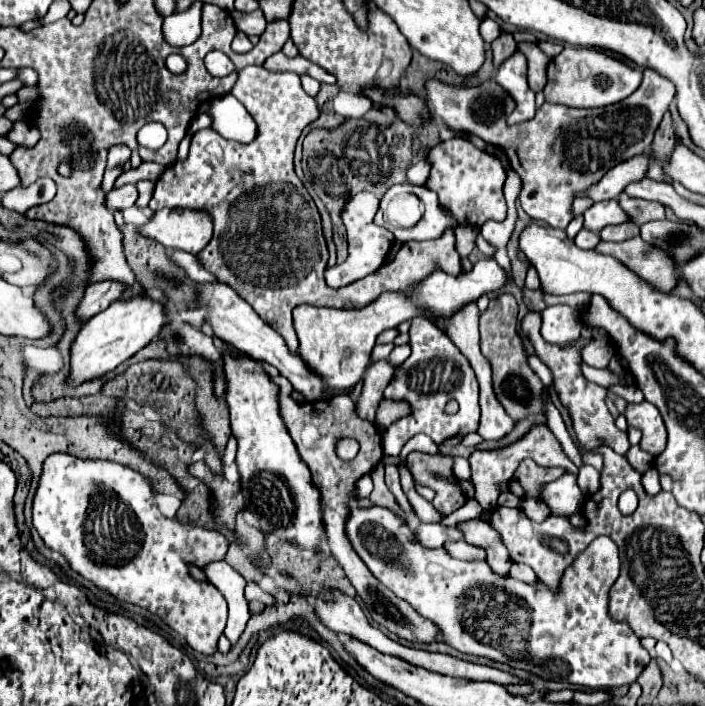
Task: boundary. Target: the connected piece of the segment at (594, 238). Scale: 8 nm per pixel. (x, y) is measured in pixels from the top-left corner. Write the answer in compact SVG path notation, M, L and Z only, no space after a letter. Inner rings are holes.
M582 229L578 235L576 235L576 245L580 247L580 249L594 249L598 243L600 243L600 237L596 235L596 233L592 233L592 231L588 231L588 229Z

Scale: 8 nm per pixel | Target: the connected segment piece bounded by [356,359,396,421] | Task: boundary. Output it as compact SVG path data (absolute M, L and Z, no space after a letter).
M388 359L374 361L368 367L368 371L364 375L364 387L362 387L358 405L356 405L356 411L358 411L360 417L364 417L368 421L374 421L376 407L382 401L382 393L384 393L386 385L392 381L394 369L396 367Z

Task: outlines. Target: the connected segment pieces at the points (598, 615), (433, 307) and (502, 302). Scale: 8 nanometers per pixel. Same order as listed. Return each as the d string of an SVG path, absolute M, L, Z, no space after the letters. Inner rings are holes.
M352 507L346 533L354 551L368 565L372 575L396 593L396 597L408 601L420 615L428 617L428 621L440 629L440 643L446 643L462 653L508 663L516 669L532 671L542 679L566 681L590 689L630 685L650 661L648 651L640 645L640 639L632 633L630 625L608 617L608 591L620 571L618 547L608 537L594 539L584 553L576 555L572 565L564 571L558 591L554 593L540 579L530 585L510 575L494 573L486 561L460 561L446 549L428 549L420 545L406 519L384 507Z
M480 259L472 271L468 273L462 273L458 277L452 277L452 275L446 275L446 273L434 273L434 277L430 275L422 285L416 285L416 289L406 295L406 293L382 293L372 305L364 307L364 309L328 309L328 307L312 307L312 305L298 305L294 309L294 327L296 327L296 333L298 333L298 339L300 339L300 357L310 365L312 371L316 371L324 385L328 389L350 389L354 387L360 377L364 375L366 367L370 365L370 353L376 345L376 337L386 331L386 329L392 329L396 325L400 325L402 321L406 319L414 319L414 317L426 317L428 311L430 315L450 315L450 313L456 313L456 309L460 309L464 303L470 303L470 301L478 301L478 297L482 293L488 293L488 291L496 291L500 289L504 283L508 283L508 277L504 273L504 269L494 261L494 259ZM344 351L350 351L350 355L344 359Z
M498 295L490 301L488 309L480 315L480 347L490 359L494 373L494 391L506 413L520 421L530 415L546 415L544 409L544 385L528 365L528 353L518 333L518 305L512 295Z

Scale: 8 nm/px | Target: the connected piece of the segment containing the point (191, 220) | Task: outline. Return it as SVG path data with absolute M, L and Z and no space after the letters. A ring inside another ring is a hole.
M162 209L158 211L150 223L140 227L140 233L162 243L164 247L170 249L180 249L198 255L200 249L208 245L212 239L212 219L208 217L206 211L192 211L192 209Z

